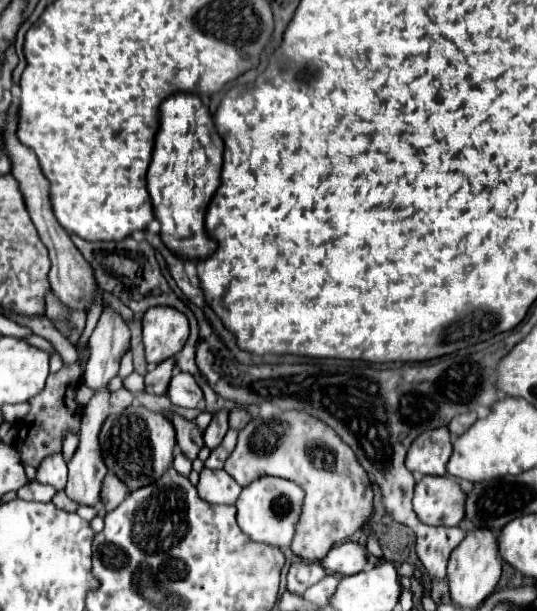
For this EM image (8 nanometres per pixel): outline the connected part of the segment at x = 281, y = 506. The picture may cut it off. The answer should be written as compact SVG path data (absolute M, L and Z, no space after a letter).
M262 476L244 488L236 502L238 526L256 542L288 548L294 536L294 526L298 522L300 504L302 504L302 488L298 484L284 478Z

